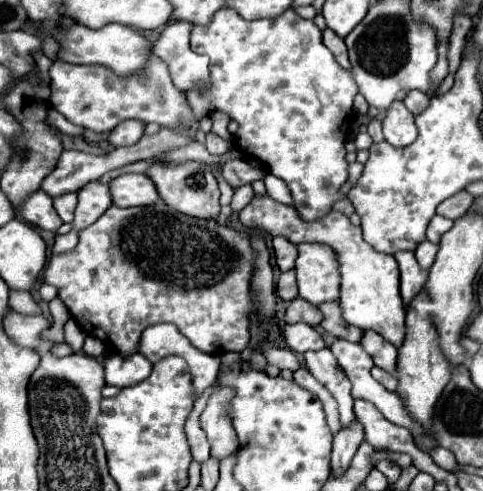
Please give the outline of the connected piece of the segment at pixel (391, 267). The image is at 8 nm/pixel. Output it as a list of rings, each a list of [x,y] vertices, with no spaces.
[[[269,194],[257,196],[241,210],[239,220],[245,228],[263,230],[271,236],[283,236],[293,244],[301,242],[317,242],[327,244],[337,254],[339,274],[341,274],[341,314],[347,324],[353,324],[361,330],[375,330],[393,346],[401,346],[401,338],[405,334],[405,308],[399,296],[399,268],[393,256],[377,254],[361,234],[359,226],[353,226],[349,218],[341,212],[331,210],[319,220],[303,222],[293,206],[285,206],[273,200]]]

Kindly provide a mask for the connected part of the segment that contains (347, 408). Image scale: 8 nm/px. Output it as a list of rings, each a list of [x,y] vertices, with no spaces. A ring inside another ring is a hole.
[[[329,348],[317,350],[317,352],[305,352],[305,368],[331,392],[331,396],[339,404],[339,422],[341,426],[349,426],[355,422],[353,414],[353,398],[351,398],[351,386],[345,378],[345,372],[339,370],[335,356]]]

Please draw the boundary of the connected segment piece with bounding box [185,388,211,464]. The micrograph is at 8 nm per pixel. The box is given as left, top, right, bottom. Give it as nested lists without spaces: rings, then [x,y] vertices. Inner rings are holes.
[[[211,388],[205,390],[205,392],[197,398],[195,408],[193,408],[193,412],[191,412],[191,416],[189,416],[187,424],[185,424],[185,434],[187,434],[189,446],[191,446],[191,454],[193,454],[193,460],[195,460],[197,464],[203,464],[205,460],[209,460],[209,442],[207,442],[207,438],[205,438],[205,432],[203,432],[201,426],[199,426],[199,416],[201,416],[201,412],[203,412],[205,406],[207,406],[209,396],[211,396]]]

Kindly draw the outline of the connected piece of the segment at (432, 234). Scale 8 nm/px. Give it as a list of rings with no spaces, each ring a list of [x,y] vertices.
[[[435,216],[431,222],[429,222],[429,228],[427,228],[427,240],[433,242],[433,244],[439,244],[441,236],[453,226],[453,220],[449,218],[443,218],[443,216]]]

